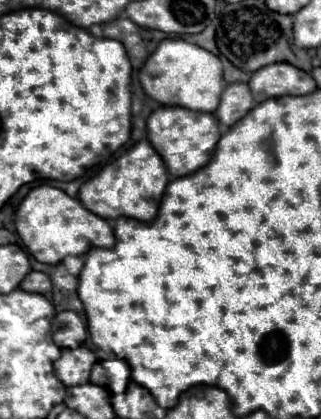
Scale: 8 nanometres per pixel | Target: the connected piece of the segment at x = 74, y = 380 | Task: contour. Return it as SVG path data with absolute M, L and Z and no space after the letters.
M80 345L78 349L62 349L62 357L54 363L54 371L66 387L72 387L88 383L94 363L96 355L86 345Z

